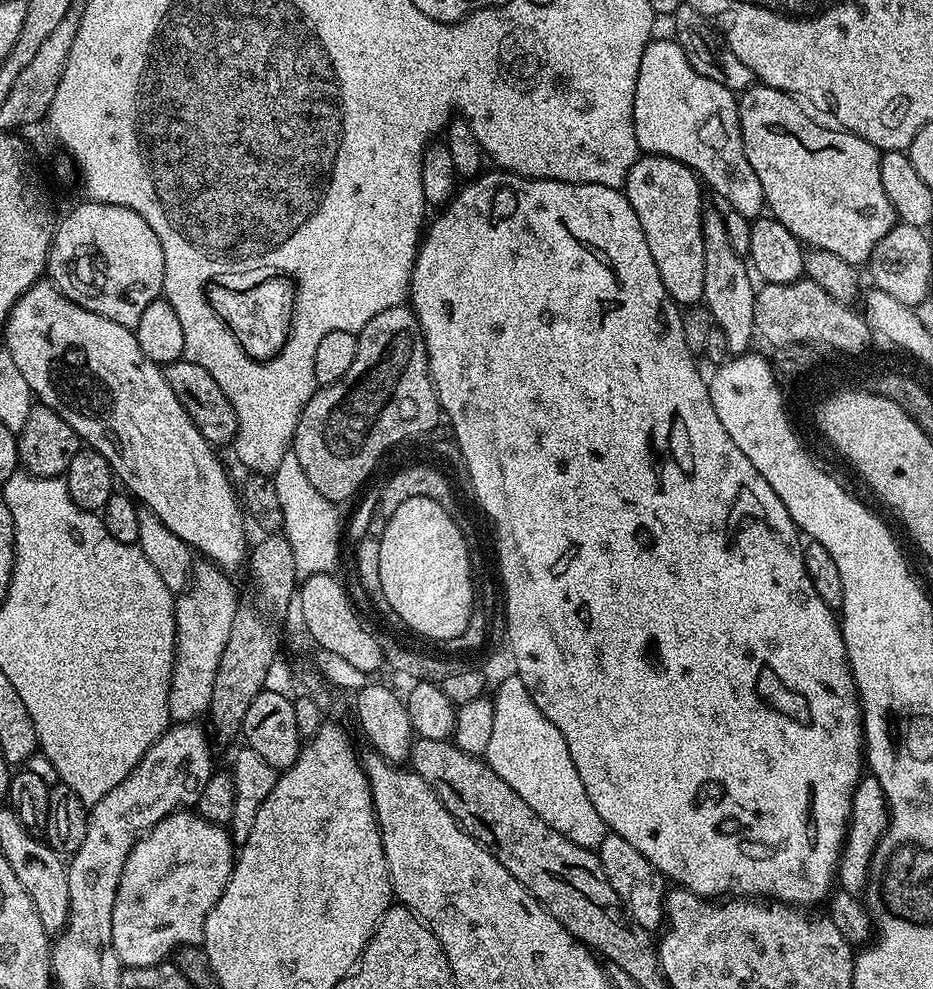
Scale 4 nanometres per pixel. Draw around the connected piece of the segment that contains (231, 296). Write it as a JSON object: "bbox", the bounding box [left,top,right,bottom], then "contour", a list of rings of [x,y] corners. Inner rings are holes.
{"bbox":[206,282,290,360],"contour":[[[213,282],[208,285],[206,291],[211,308],[228,325],[231,326],[231,332],[234,334],[246,351],[248,357],[252,360],[264,360],[275,357],[276,350],[282,348],[288,340],[290,314],[288,312],[288,302],[290,302],[290,288],[288,284],[282,284],[282,290],[286,290],[286,304],[280,308],[276,304],[268,304],[262,296],[262,292],[276,288],[276,284],[266,284],[260,290],[252,290],[246,294],[236,294],[231,285],[222,282]]]}

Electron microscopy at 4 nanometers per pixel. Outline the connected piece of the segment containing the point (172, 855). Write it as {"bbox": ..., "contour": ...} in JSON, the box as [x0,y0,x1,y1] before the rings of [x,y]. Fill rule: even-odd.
{"bbox":[112,810,234,968],"contour":[[[192,810],[172,812],[162,822],[158,822],[150,829],[139,842],[132,847],[126,858],[126,866],[122,866],[122,878],[118,882],[118,894],[114,898],[114,918],[112,919],[112,945],[118,954],[121,965],[124,968],[145,968],[151,964],[159,964],[167,961],[175,953],[176,949],[183,948],[186,944],[203,945],[204,927],[210,910],[222,898],[222,890],[226,890],[226,882],[230,882],[232,865],[234,863],[234,841],[229,829],[223,824],[210,822],[205,816]]]}

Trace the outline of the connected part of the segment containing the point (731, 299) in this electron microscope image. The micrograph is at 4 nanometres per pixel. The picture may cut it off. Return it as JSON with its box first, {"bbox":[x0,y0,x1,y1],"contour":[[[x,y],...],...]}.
{"bbox":[700,211,757,356],"contour":[[[705,211],[700,217],[702,222],[702,242],[704,243],[704,261],[702,262],[702,290],[704,291],[704,299],[702,301],[705,308],[710,310],[710,314],[714,318],[716,327],[722,330],[722,334],[726,334],[726,346],[732,356],[743,356],[745,352],[753,347],[752,339],[757,339],[756,323],[754,322],[754,302],[756,301],[757,285],[752,284],[754,281],[753,273],[750,271],[750,264],[745,257],[740,256],[734,250],[734,246],[730,246],[730,238],[726,234],[726,222],[723,215],[718,211]]]}

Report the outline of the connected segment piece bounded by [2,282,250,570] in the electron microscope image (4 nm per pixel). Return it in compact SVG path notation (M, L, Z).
M37 282L20 295L18 302L14 302L14 306L8 311L8 320L3 324L2 332L4 332L5 340L3 340L3 343L8 349L10 358L14 358L18 370L22 370L22 378L26 378L33 397L47 408L54 408L56 413L79 434L81 441L87 447L94 449L98 454L102 454L102 458L106 458L106 462L110 462L113 477L119 483L121 480L129 488L125 489L147 511L153 512L162 522L162 526L166 526L166 530L178 534L178 538L182 538L182 542L186 542L189 548L197 553L202 552L206 555L203 557L209 558L217 567L233 570L232 568L245 563L250 552L250 539L248 540L248 532L244 529L246 513L242 507L241 497L237 494L237 491L235 494L232 490L232 484L224 474L219 458L216 457L217 449L208 443L205 436L198 430L198 426L194 426L194 422L190 418L190 414L186 414L182 402L178 402L178 398L174 398L174 390L170 390L170 382L166 382L163 367L150 362L146 358L146 354L142 354L142 346L138 346L138 338L133 329L118 326L118 322L110 322L110 318L102 318L102 314L94 314L90 310L78 306L70 298L66 298L60 293L55 284L51 282Z

